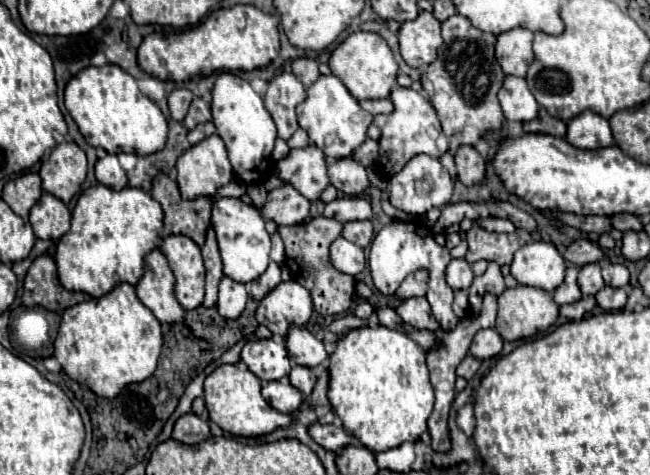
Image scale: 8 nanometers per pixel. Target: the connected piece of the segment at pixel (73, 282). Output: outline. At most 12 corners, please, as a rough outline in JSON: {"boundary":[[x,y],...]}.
{"boundary":[[87,188],[57,244],[61,286],[137,286],[161,246],[141,188]]}

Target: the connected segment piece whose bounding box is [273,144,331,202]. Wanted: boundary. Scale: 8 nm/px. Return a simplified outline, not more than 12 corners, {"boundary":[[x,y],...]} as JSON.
{"boundary":[[291,150],[273,172],[311,202],[331,184],[325,154]]}

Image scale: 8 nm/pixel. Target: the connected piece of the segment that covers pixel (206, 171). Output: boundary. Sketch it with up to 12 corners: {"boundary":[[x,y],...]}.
{"boundary":[[217,134],[177,160],[185,200],[213,198],[233,180]]}

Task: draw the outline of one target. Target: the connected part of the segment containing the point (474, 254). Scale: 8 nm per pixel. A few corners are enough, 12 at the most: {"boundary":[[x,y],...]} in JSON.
{"boundary":[[517,228],[511,234],[467,232],[465,260],[511,264],[513,254],[533,236]]}

